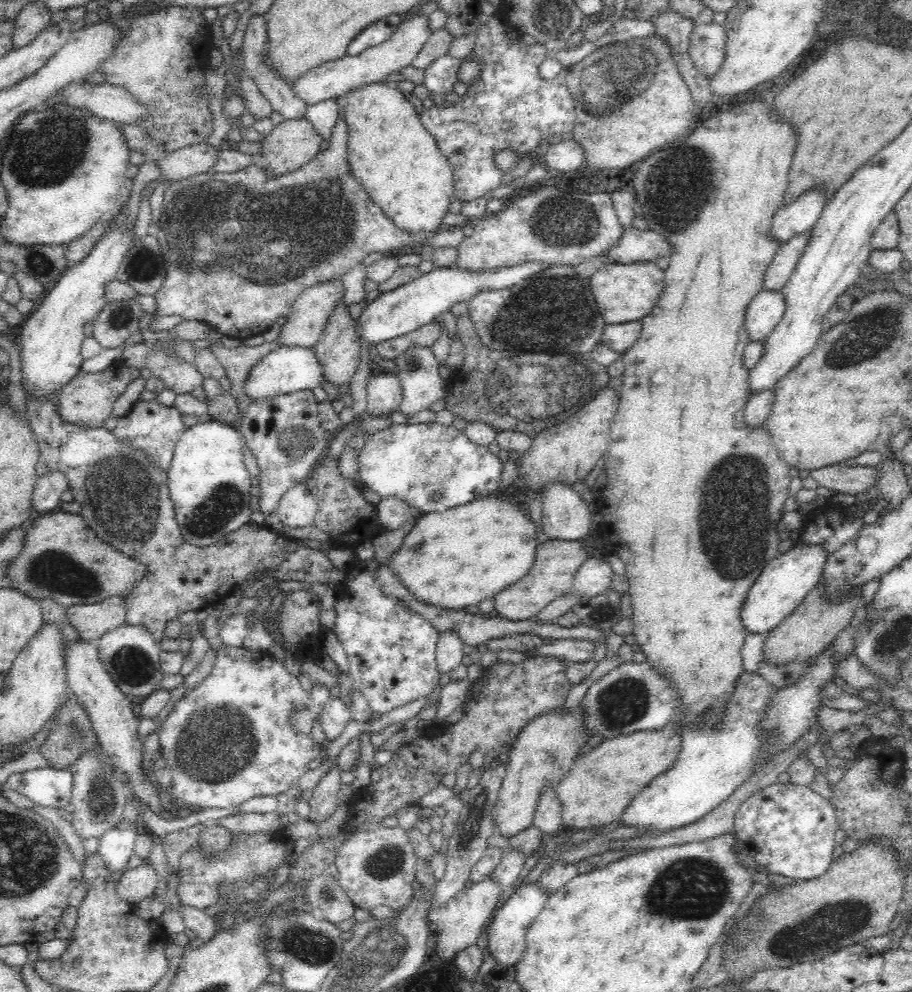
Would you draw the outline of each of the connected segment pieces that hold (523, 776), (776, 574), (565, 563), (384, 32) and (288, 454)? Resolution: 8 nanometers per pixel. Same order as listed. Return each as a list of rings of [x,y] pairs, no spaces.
[[[574,707],[569,713],[552,709],[535,716],[521,728],[511,744],[505,775],[501,782],[498,800],[492,810],[496,833],[511,837],[533,824],[536,804],[546,786],[556,787],[564,774],[572,768],[574,760],[586,748],[590,735],[584,731],[582,711]]]
[[[797,542],[790,550],[772,558],[748,590],[740,608],[740,617],[748,634],[766,634],[792,614],[806,595],[818,585],[828,556],[822,545]]]
[[[584,537],[578,540],[548,539],[538,544],[530,572],[518,582],[495,594],[492,598],[493,609],[508,620],[528,620],[534,617],[554,599],[570,593],[576,571],[588,558]]]
[[[391,14],[384,16],[382,20],[376,20],[376,22],[364,28],[364,31],[360,32],[354,40],[348,43],[347,54],[356,56],[367,48],[382,44],[396,32],[401,23],[402,18],[398,14]]]
[[[304,390],[268,400],[251,400],[248,412],[238,421],[240,437],[260,467],[259,511],[266,517],[275,513],[280,498],[289,488],[310,476],[329,446],[332,435],[322,429],[318,414],[319,402],[313,390]]]

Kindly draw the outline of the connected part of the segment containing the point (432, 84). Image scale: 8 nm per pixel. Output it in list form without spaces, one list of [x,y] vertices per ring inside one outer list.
[[[439,56],[424,69],[424,86],[438,95],[453,91],[454,83],[459,81],[457,74],[462,61],[453,56]]]

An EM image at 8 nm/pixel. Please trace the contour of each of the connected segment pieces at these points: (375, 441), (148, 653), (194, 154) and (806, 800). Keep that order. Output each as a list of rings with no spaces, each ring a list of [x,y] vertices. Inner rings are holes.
[[[435,421],[424,424],[392,424],[390,428],[370,435],[358,456],[358,465],[361,482],[380,496],[380,499],[396,497],[410,505],[417,514],[440,513],[476,498],[489,496],[498,488],[503,469],[498,455],[494,455],[488,447],[473,444],[464,432],[452,425],[443,426]],[[431,495],[440,495],[440,500],[434,501]]]
[[[122,624],[108,630],[99,638],[97,648],[102,665],[118,688],[135,703],[145,699],[159,688],[162,680],[161,648],[152,633],[142,625]]]
[[[207,143],[191,144],[190,146],[169,152],[164,158],[158,158],[154,162],[162,172],[161,176],[164,176],[163,182],[170,180],[173,183],[177,180],[208,173],[215,166],[216,160],[218,160],[218,152],[220,152],[220,149],[216,149]]]
[[[776,782],[774,784],[765,786],[760,790],[757,790],[754,794],[752,794],[752,796],[750,796],[750,798],[748,798],[748,800],[745,800],[740,805],[740,808],[738,809],[738,812],[736,812],[734,817],[734,826],[732,832],[738,837],[738,840],[744,842],[744,846],[748,848],[748,850],[751,852],[752,858],[754,858],[754,860],[760,867],[762,868],[766,867],[768,871],[772,874],[780,874],[786,878],[792,878],[795,881],[806,881],[818,878],[818,876],[822,876],[822,874],[828,872],[828,868],[830,868],[830,863],[834,862],[833,853],[836,845],[834,833],[836,832],[837,828],[838,824],[837,824],[836,809],[834,808],[834,805],[830,801],[828,801],[828,799],[822,797],[820,794],[816,793],[815,791],[812,791],[810,787],[798,786],[790,782],[788,783]]]

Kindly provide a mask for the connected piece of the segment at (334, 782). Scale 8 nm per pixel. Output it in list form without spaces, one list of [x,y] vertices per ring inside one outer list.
[[[334,764],[320,777],[318,784],[313,788],[313,796],[309,800],[308,820],[320,825],[336,810],[336,807],[340,804],[338,799],[338,790],[340,790],[342,784],[340,773],[340,767]]]

